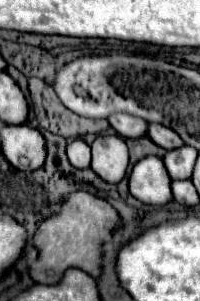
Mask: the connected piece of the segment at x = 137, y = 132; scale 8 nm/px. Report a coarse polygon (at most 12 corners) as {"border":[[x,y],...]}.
{"border":[[117,113],[107,119],[121,137],[147,135],[147,121]]}

